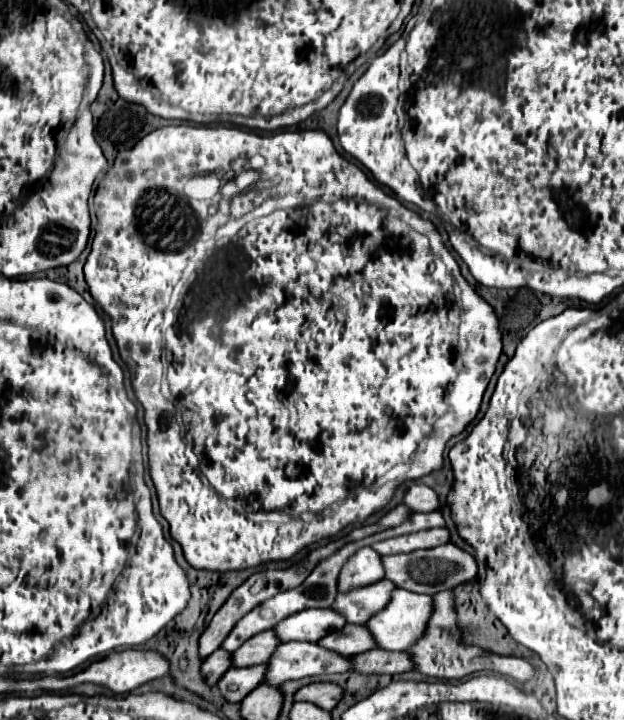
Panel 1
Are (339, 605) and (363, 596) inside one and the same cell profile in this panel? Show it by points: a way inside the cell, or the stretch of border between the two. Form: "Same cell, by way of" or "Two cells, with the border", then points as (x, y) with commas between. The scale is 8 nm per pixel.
Same cell, by way of (342, 603)

